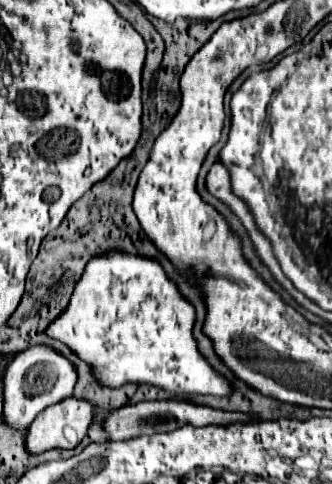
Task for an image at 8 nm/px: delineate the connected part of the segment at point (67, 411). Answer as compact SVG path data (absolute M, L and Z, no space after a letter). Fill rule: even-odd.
M66 398L54 406L50 406L48 410L40 412L36 416L36 420L30 424L28 434L26 434L26 442L24 448L28 454L38 456L46 450L52 448L76 448L80 444L80 440L86 436L86 430L92 422L92 404L86 400L78 400L78 398Z

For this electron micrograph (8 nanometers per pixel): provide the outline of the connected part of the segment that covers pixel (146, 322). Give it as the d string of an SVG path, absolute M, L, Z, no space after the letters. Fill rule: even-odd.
M110 248L88 260L66 310L52 320L44 332L66 344L80 360L84 360L100 388L116 390L126 384L148 384L178 398L192 394L230 396L234 392L234 384L214 370L198 350L198 342L192 336L195 316L194 306L182 296L178 284L164 274L164 268L156 258Z

